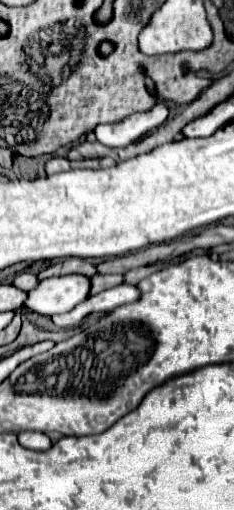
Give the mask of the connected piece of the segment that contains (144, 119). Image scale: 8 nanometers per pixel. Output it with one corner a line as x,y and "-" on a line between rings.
159,103
149,111
129,115
113,125
97,125
95,135
107,147
127,147
139,137
143,137
145,133
149,133
151,129
163,125
167,119
167,113
169,113
167,105

